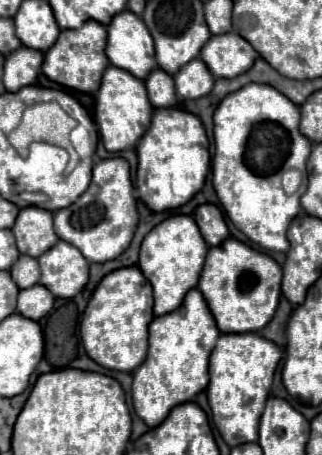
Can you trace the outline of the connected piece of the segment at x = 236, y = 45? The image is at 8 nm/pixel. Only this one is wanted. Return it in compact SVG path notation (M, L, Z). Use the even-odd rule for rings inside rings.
M238 33L212 35L200 51L200 59L204 59L212 75L228 79L248 71L256 57L254 47Z

